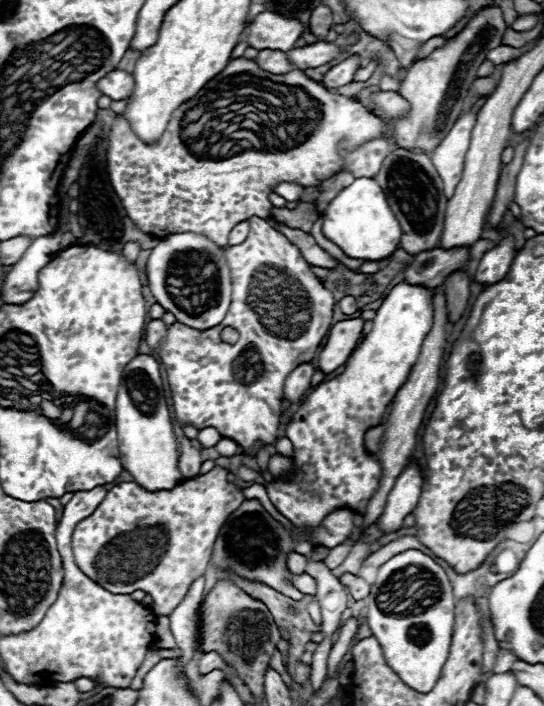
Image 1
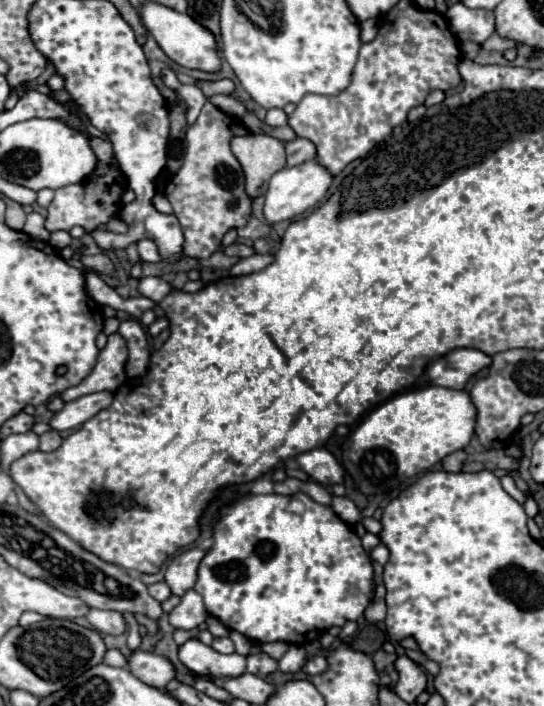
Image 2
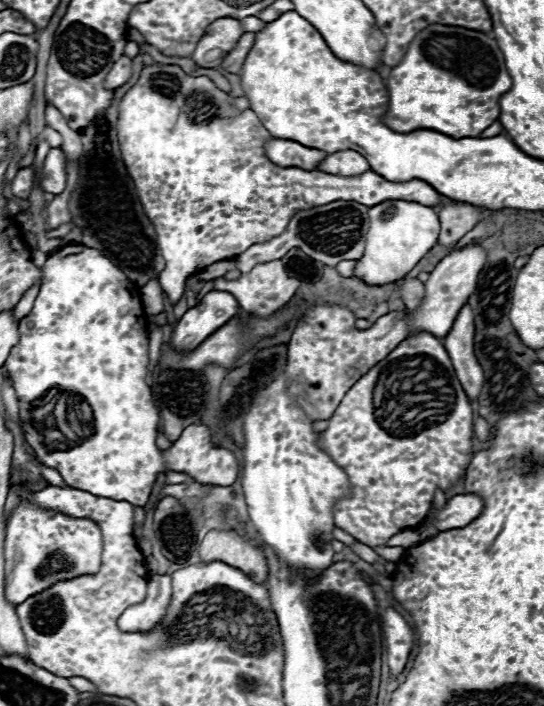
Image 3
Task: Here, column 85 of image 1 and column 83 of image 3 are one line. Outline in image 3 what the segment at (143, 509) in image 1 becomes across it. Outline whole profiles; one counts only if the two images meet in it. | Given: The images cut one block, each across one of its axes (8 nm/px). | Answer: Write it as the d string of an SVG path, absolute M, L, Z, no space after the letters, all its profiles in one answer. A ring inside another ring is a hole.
M18 504L8 520L4 542L6 602L18 606L26 598L50 588L60 580L68 580L80 574L96 574L100 568L100 554L102 536L96 522L54 514L50 510L42 510L36 504Z

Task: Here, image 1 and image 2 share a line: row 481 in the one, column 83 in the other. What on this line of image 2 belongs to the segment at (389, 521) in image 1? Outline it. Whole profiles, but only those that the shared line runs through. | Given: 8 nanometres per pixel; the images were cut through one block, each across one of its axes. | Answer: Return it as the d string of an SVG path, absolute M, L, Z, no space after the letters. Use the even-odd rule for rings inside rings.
M94 392L90 396L82 396L74 402L66 402L60 412L56 412L50 418L50 428L56 432L62 430L72 430L90 420L90 416L98 414L102 408L108 408L112 404L112 394L110 392Z

